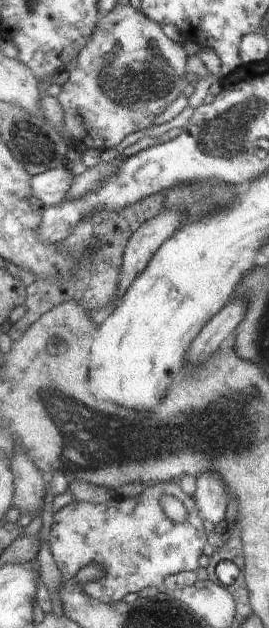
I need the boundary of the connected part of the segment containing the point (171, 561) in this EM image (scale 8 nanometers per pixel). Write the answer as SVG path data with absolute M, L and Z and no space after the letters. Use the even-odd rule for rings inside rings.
M159 482L150 484L145 490L132 498L110 499L105 503L89 503L74 501L56 511L52 517L51 529L49 529L49 547L51 555L61 571L63 583L74 581L75 573L83 567L99 564L107 569L101 579L87 582L81 585L83 593L89 597L103 601L103 603L115 603L129 593L137 593L147 587L155 587L160 592L164 589L166 577L181 573L181 571L194 571L199 567L199 557L203 554L203 545L207 542L207 532L203 526L202 518L195 505L195 497L189 497L179 487L178 483ZM163 495L173 495L182 501L187 509L185 521L177 524L170 520L160 503Z

